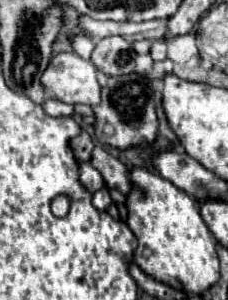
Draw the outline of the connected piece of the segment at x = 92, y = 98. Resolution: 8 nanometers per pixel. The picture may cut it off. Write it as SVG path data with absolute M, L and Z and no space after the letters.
M57 53L41 75L43 87L63 103L97 105L101 87L97 83L95 65L77 53Z

